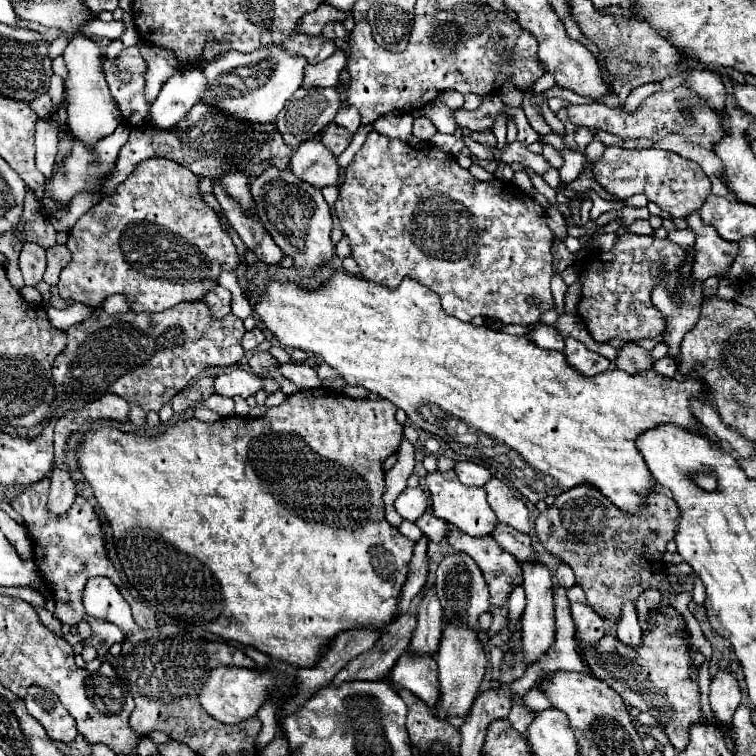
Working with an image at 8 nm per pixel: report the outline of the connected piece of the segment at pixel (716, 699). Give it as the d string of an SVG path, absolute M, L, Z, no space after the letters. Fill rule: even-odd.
M719 672L711 682L709 698L711 698L711 710L715 718L723 726L731 726L733 712L741 704L741 692L735 676L729 672Z

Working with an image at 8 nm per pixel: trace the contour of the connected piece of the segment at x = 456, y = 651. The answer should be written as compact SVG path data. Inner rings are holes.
M445 628L443 638L437 652L439 666L439 702L433 708L435 716L447 720L451 716L465 716L469 712L469 704L473 704L479 684L485 674L487 654L481 652L481 644L477 644L477 636L469 632L469 628Z

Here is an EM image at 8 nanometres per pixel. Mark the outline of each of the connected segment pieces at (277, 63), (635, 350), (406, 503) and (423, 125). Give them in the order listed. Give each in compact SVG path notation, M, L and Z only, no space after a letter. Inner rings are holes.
M269 44L249 54L229 50L203 66L209 88L201 100L239 120L275 122L285 102L297 88L301 88L307 66L309 62L303 56L291 56L281 44Z
M625 342L619 348L617 360L615 360L615 366L621 368L621 370L627 370L627 372L649 370L651 364L653 364L653 360L649 356L649 350L641 348L639 344L633 344L633 342Z
M405 488L397 500L395 510L409 522L415 522L427 510L427 496L423 488Z
M415 118L415 122L413 122L413 134L419 140L431 140L437 134L437 128L435 128L435 124L429 118Z

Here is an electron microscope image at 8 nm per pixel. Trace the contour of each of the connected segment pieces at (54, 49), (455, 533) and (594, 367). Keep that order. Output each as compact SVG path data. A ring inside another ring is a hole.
M60 34L57 39L50 44L49 56L51 56L51 59L54 60L56 57L61 55L64 52L67 44L68 40L66 37L63 34Z
M449 524L447 542L457 550L469 554L481 568L491 594L493 606L505 606L513 586L523 582L517 558L499 548L491 536L469 536Z
M569 336L565 338L565 352L563 354L565 354L567 362L573 364L573 368L577 368L581 374L587 374L587 376L605 372L611 366L611 362L605 356L587 350L579 340L569 338Z

